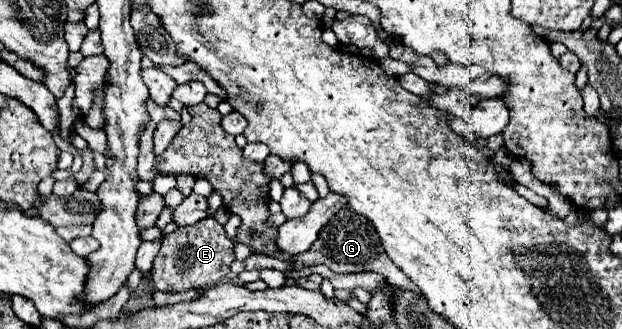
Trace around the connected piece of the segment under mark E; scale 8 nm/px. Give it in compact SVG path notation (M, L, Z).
M212 216L204 218L192 226L180 226L178 230L162 238L162 248L154 258L152 282L160 292L184 292L190 288L206 288L218 284L228 276L230 264L234 258L236 240L228 238L224 226L218 224Z

